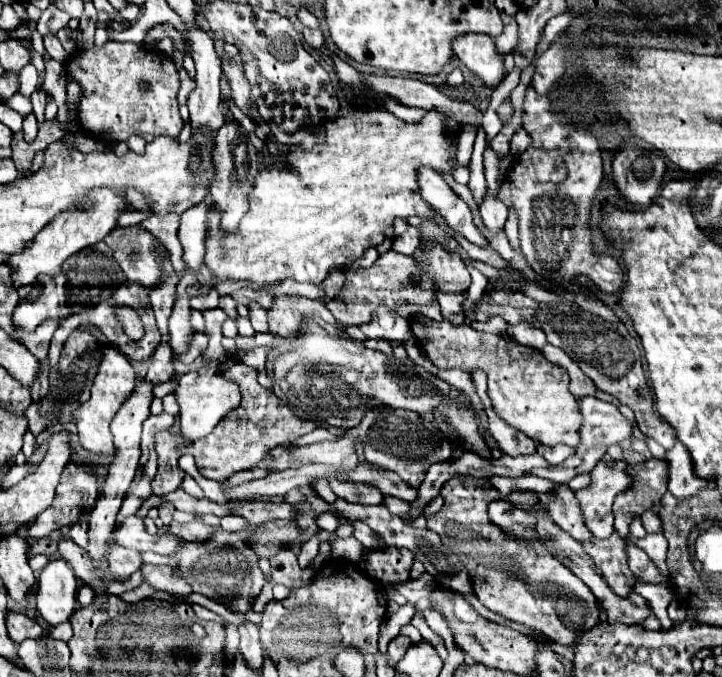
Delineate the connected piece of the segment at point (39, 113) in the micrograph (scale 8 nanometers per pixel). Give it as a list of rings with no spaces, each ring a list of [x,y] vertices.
[[[36,90],[32,96],[30,96],[30,100],[32,100],[32,108],[34,108],[34,116],[38,118],[38,124],[42,124],[44,122],[44,106],[46,106],[46,92],[42,92],[42,90]]]

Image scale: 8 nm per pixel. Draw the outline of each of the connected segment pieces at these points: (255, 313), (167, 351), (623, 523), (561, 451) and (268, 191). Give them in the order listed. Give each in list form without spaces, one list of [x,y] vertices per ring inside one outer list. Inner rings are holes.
[[[252,304],[252,306],[250,306],[250,322],[252,322],[252,326],[254,326],[256,332],[266,332],[266,330],[268,330],[266,310],[260,308],[258,304]]]
[[[162,342],[156,352],[150,358],[150,368],[146,378],[154,382],[168,382],[174,374],[174,364],[172,364],[172,348],[168,342]]]
[[[646,460],[628,467],[632,486],[620,492],[614,500],[614,528],[620,536],[628,534],[628,524],[634,514],[642,514],[660,501],[668,488],[668,466],[664,460]]]
[[[542,444],[538,446],[538,454],[542,454],[552,465],[564,462],[566,458],[570,458],[574,453],[575,451],[573,448],[564,446],[563,444],[558,444],[553,447]]]
[[[388,110],[352,112],[328,120],[322,128],[326,132],[322,144],[314,144],[312,150],[302,150],[300,146],[288,148],[284,150],[284,162],[274,162],[258,172],[248,192],[250,208],[236,232],[228,232],[220,226],[222,210],[208,208],[204,264],[212,280],[194,282],[188,286],[188,296],[204,296],[222,282],[246,282],[246,288],[256,292],[288,278],[320,284],[332,268],[352,264],[366,248],[382,242],[382,234],[392,226],[394,218],[432,216],[428,202],[420,196],[418,166],[432,166],[436,172],[450,174],[450,166],[456,164],[458,146],[456,138],[446,136],[444,116],[440,112],[428,112],[420,124],[404,124]]]

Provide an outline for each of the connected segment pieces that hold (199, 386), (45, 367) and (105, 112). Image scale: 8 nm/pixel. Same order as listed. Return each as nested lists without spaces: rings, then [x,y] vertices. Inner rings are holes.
[[[202,368],[198,372],[184,374],[178,382],[176,398],[180,404],[180,418],[178,418],[180,432],[188,440],[208,436],[214,430],[214,426],[224,418],[224,414],[230,414],[232,410],[236,410],[236,406],[240,406],[240,400],[242,400],[236,382],[224,378],[224,374],[214,368]]]
[[[44,358],[44,360],[40,360],[38,376],[36,376],[34,384],[32,384],[32,398],[36,402],[48,394],[48,374],[50,374],[50,360]]]
[[[108,42],[102,48],[90,48],[90,50],[78,50],[76,54],[66,60],[66,74],[72,76],[80,84],[82,96],[78,102],[78,120],[86,132],[98,138],[108,138],[108,142],[126,142],[132,134],[142,136],[146,142],[152,142],[156,136],[172,136],[176,138],[184,126],[180,112],[178,112],[178,100],[176,92],[180,88],[178,72],[174,62],[160,50],[148,50],[142,48],[142,44],[134,42]],[[140,82],[148,82],[148,88],[142,90]]]

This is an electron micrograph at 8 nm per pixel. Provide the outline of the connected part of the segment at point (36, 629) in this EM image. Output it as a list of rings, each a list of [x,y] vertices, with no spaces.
[[[8,612],[6,628],[8,628],[8,636],[12,638],[12,642],[22,642],[26,638],[42,638],[44,636],[40,624],[22,612]]]

